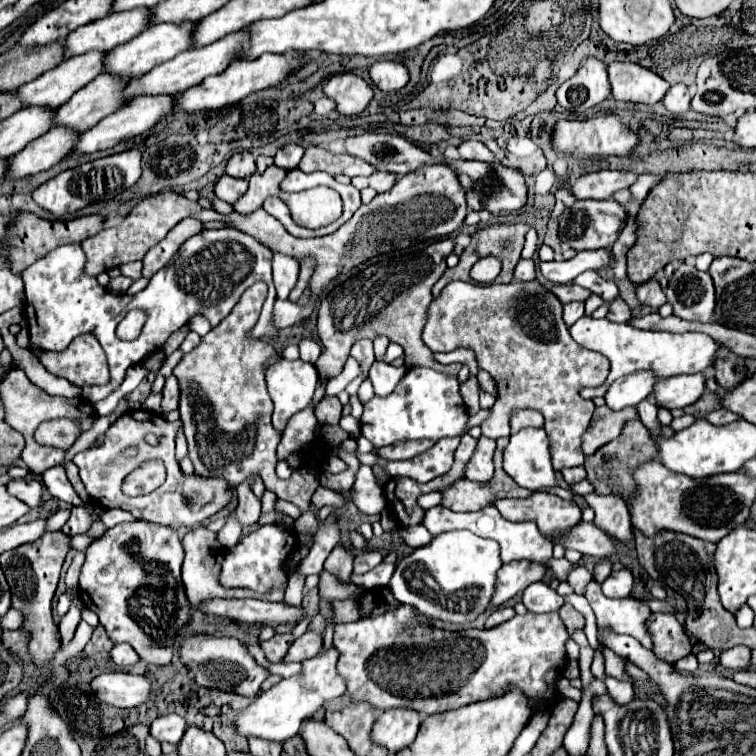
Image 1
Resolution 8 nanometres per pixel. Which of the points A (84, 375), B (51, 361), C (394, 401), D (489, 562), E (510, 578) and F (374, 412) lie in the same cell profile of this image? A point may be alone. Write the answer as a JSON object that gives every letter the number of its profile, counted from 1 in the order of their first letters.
{"A":1,"B":1,"C":2,"D":3,"E":4,"F":2}

